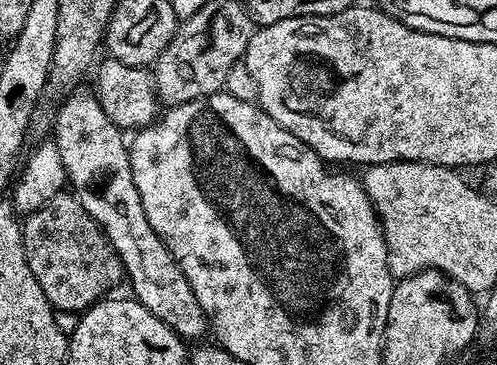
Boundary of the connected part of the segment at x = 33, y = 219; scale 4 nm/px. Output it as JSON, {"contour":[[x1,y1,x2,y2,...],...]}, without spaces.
{"contour":[[61,191,53,199,49,199,37,211,26,214,22,218,23,250,25,259,29,263,29,271,33,271,33,279,41,287,45,299,52,309,59,313,82,314,100,300,115,284,124,280,123,264,115,254,102,229,95,224,95,220,85,211,78,196,71,191]]}

